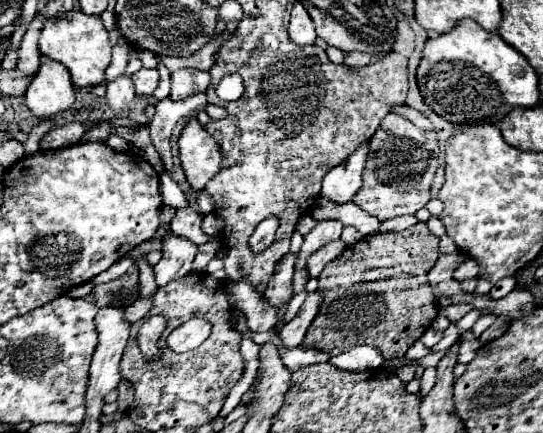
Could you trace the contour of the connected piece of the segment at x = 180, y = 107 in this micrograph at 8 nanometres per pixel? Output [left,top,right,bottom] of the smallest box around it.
[149,94,207,176]

